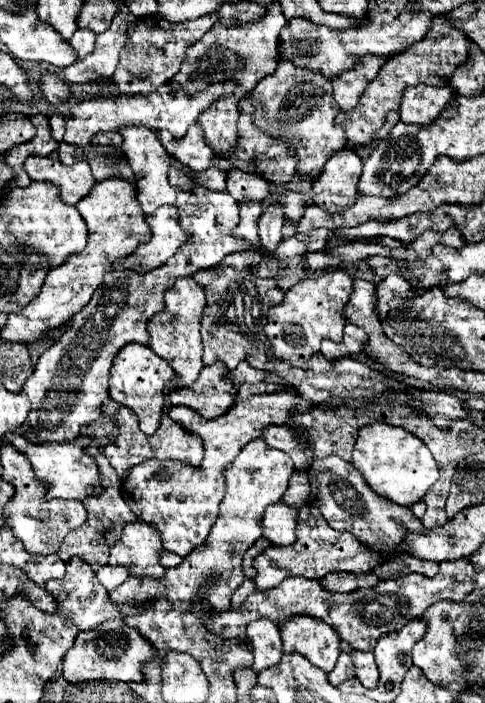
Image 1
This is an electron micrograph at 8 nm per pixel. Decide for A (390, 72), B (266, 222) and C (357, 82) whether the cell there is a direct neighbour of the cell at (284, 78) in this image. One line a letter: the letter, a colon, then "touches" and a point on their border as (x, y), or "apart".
A: touches (340, 125)
B: apart
C: touches (333, 96)

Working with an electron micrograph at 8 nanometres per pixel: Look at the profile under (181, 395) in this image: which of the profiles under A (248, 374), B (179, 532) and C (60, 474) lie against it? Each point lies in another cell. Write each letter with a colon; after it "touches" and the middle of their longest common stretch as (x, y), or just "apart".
A: touches (230, 378)
B: touches (201, 415)
C: apart

